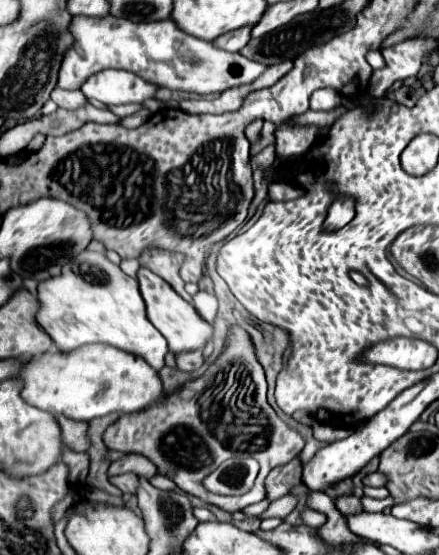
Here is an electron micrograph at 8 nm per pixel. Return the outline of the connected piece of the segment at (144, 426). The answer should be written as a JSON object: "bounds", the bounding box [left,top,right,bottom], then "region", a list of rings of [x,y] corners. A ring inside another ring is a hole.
{"bounds":[104,325,304,513],"region":[[[238,325],[228,329],[220,355],[210,363],[204,375],[178,387],[164,403],[160,403],[160,407],[148,407],[148,411],[140,411],[140,415],[122,415],[106,429],[104,443],[114,451],[142,453],[158,467],[158,473],[168,475],[178,489],[228,513],[262,501],[266,497],[266,475],[274,467],[292,461],[304,449],[304,439],[286,427],[268,405],[264,369],[256,359],[250,335]],[[234,451],[252,451],[260,463],[260,473],[252,491],[238,497],[206,491],[202,485],[204,477],[218,469],[226,459],[234,457]]]}

